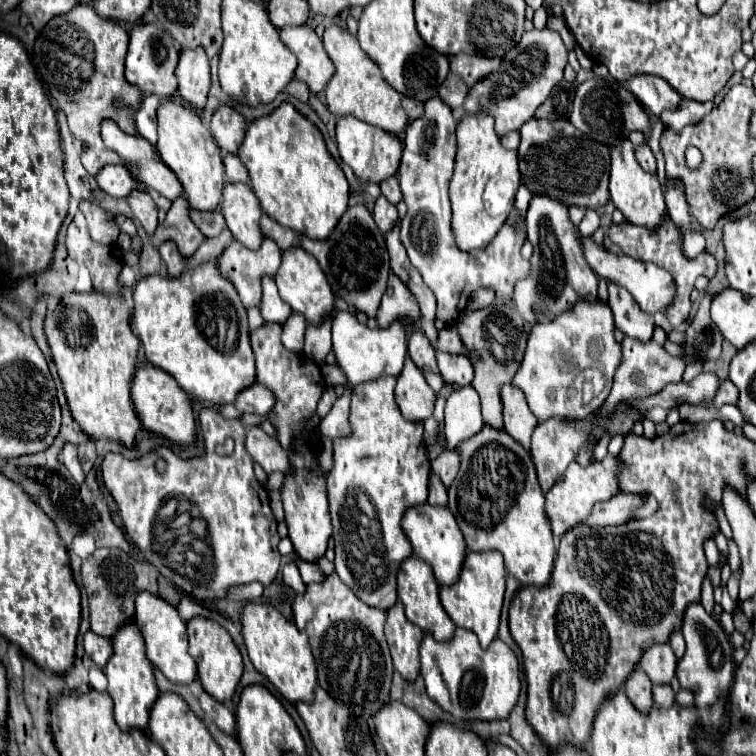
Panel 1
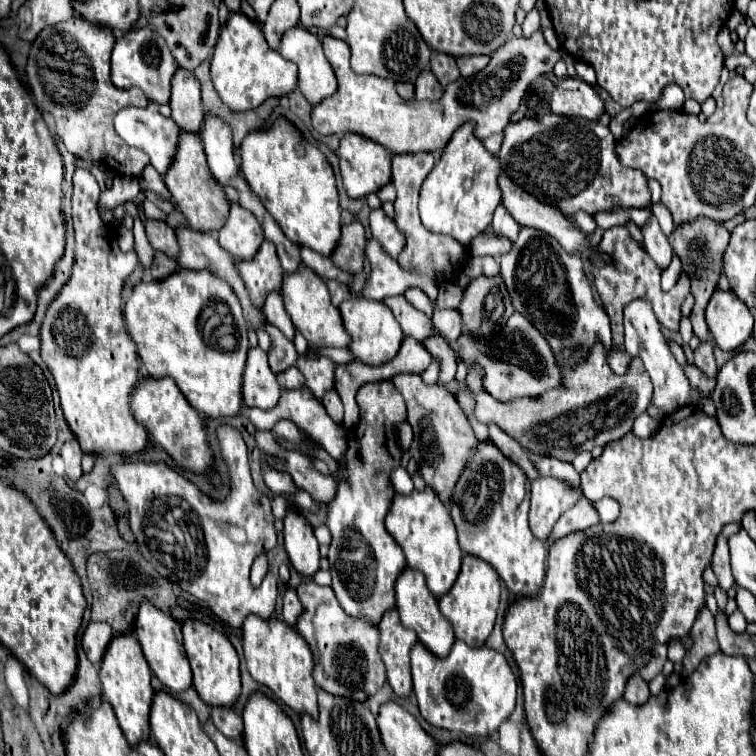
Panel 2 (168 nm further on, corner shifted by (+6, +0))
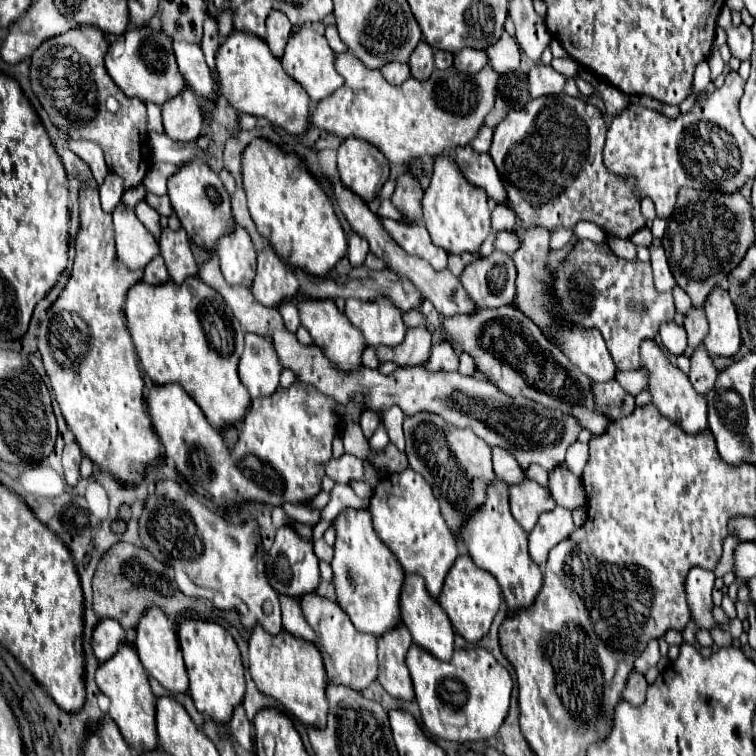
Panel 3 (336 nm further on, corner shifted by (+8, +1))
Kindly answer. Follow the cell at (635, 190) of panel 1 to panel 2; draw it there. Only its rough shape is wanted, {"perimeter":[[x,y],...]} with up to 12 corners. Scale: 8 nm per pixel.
{"perimeter":[[653,215],[643,227],[645,251],[667,269],[671,245]]}

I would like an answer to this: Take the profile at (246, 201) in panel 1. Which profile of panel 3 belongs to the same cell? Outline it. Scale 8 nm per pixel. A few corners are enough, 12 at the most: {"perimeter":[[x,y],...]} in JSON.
{"perimeter":[[235,222],[215,250],[225,280],[249,288],[257,250]]}

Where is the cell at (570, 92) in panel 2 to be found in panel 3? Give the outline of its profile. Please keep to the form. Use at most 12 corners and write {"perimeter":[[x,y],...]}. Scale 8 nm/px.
{"perimeter":[[539,64],[529,76],[533,98],[565,92],[567,78]]}

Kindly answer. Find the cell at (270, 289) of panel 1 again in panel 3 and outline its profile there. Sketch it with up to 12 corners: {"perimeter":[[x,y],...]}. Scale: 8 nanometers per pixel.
{"perimeter":[[283,298],[277,310],[285,328],[295,334],[299,312],[291,298]]}

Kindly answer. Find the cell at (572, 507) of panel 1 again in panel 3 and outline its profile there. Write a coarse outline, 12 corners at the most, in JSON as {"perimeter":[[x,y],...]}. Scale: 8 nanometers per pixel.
{"perimeter":[[533,480],[511,486],[511,512],[525,532],[555,506]]}

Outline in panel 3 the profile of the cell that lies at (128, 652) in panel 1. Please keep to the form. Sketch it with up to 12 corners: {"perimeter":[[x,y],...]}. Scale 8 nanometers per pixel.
{"perimeter":[[123,642],[95,680],[135,754],[157,748],[155,696]]}

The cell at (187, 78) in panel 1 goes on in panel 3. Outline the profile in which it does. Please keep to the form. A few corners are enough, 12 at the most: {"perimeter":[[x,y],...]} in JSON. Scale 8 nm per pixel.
{"perimeter":[[189,88],[163,104],[165,134],[201,136],[203,118]]}

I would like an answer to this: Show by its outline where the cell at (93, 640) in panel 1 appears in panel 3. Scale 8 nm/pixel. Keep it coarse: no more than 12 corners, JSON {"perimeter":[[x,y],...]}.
{"perimeter":[[105,618],[93,630],[91,648],[101,662],[125,642],[117,620]]}

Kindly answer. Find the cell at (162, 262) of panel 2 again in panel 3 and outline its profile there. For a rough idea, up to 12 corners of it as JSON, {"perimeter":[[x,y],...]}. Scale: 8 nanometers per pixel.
{"perimeter":[[155,256],[143,272],[143,282],[161,284],[169,280],[167,266]]}

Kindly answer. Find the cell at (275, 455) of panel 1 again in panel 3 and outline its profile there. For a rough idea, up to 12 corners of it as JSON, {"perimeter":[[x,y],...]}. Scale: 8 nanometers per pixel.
{"perimeter":[[329,460],[323,472],[335,484],[363,480],[363,460]]}

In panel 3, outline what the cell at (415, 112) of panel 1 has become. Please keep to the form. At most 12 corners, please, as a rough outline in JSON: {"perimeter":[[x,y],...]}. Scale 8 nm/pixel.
{"perimeter":[[389,62],[383,66],[385,80],[393,86],[401,84],[411,76],[407,64]]}

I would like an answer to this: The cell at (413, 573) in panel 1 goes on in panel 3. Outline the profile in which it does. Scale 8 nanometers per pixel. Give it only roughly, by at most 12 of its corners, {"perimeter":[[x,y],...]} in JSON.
{"perimeter":[[407,574],[401,618],[435,658],[453,654],[453,626],[419,574]]}

